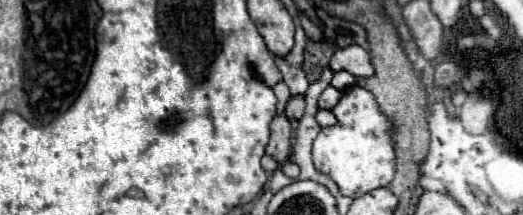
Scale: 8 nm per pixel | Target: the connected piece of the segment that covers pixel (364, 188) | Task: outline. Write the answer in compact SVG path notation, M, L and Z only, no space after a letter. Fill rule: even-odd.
M353 84L343 90L339 102L331 110L337 118L335 126L321 128L313 142L315 168L327 174L341 190L343 196L359 198L375 188L387 186L397 170L395 158L395 126L379 110L375 96Z

